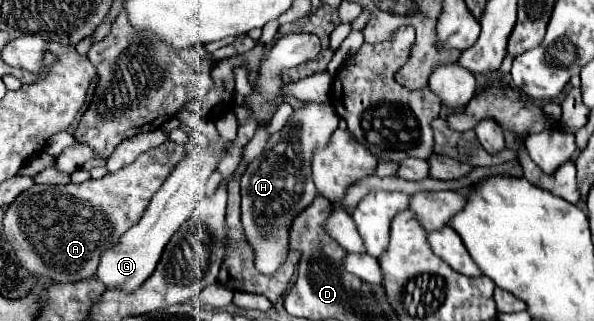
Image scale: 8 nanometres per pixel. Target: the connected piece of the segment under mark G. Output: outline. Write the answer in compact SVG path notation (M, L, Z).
M211 145L211 151L201 151L197 147L189 151L189 155L175 167L175 171L163 183L163 187L153 195L151 205L147 207L143 219L131 231L127 231L111 249L107 249L107 253L101 255L99 269L97 269L99 281L103 281L109 289L133 291L155 271L157 261L165 245L169 243L171 235L183 225L183 221L191 215L191 209L195 207L195 203L205 193L207 177L213 173L213 169L219 163L219 157L215 155L215 151L221 151L221 149Z

